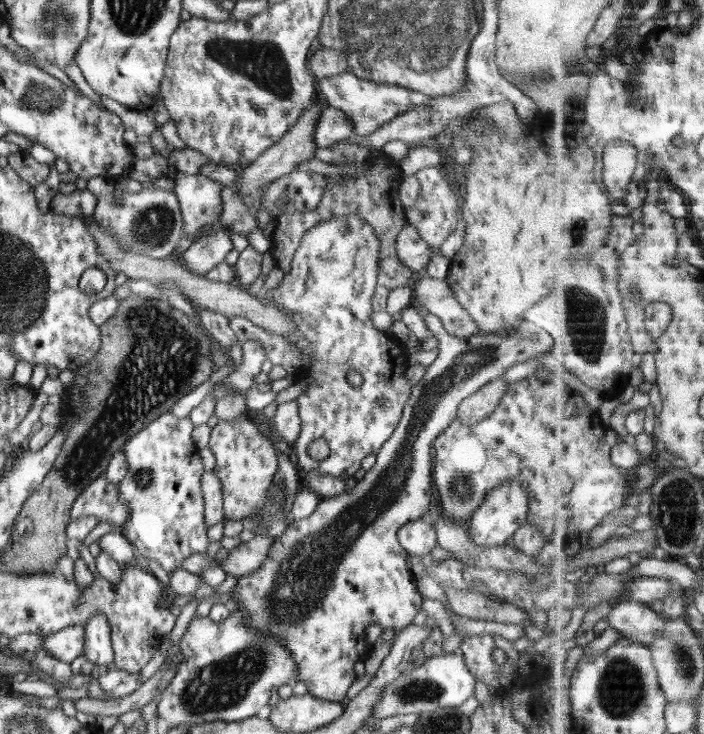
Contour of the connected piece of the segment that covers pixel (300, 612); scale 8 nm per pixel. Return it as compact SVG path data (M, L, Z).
M412 301L410 304L412 307L418 310L418 314L426 320L426 326L430 332L434 332L434 336L438 338L438 356L426 368L425 375L419 381L417 385L412 386L412 394L410 398L405 402L404 411L402 411L400 420L396 423L395 431L390 435L387 442L380 448L378 454L375 455L376 461L374 467L371 470L365 472L365 476L356 482L354 488L346 488L343 494L334 497L321 497L316 511L308 518L301 520L292 520L289 526L286 528L285 534L278 540L274 541L268 549L268 557L264 559L262 566L241 576L236 582L236 586L233 589L234 599L236 600L236 610L244 610L248 616L250 616L250 626L260 630L262 634L272 634L274 638L278 638L286 650L292 654L292 660L298 668L298 675L296 680L298 682L304 682L308 688L308 694L320 698L322 700L330 702L342 702L348 692L348 688L354 684L354 680L357 679L356 672L354 671L354 664L362 661L373 644L368 641L368 626L370 624L378 624L380 628L390 628L390 630L401 631L405 626L411 624L414 620L414 616L421 610L423 603L422 596L420 596L417 590L417 579L408 570L406 564L407 552L400 546L398 542L398 530L406 524L406 522L412 522L414 520L420 520L426 517L427 507L430 505L432 495L432 450L433 443L436 437L457 419L457 408L470 394L476 392L482 386L492 382L496 379L506 377L508 370L517 363L526 362L528 358L528 333L535 331L532 328L527 327L525 324L519 325L518 328L509 332L490 332L488 334L479 333L465 338L456 338L443 327L441 320L434 316L431 312L428 312L426 308L422 307L418 302Z

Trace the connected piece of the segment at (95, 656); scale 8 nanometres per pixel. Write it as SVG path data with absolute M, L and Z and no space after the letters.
M92 614L84 626L84 656L100 668L109 672L115 668L114 651L111 640L112 628L104 614Z

